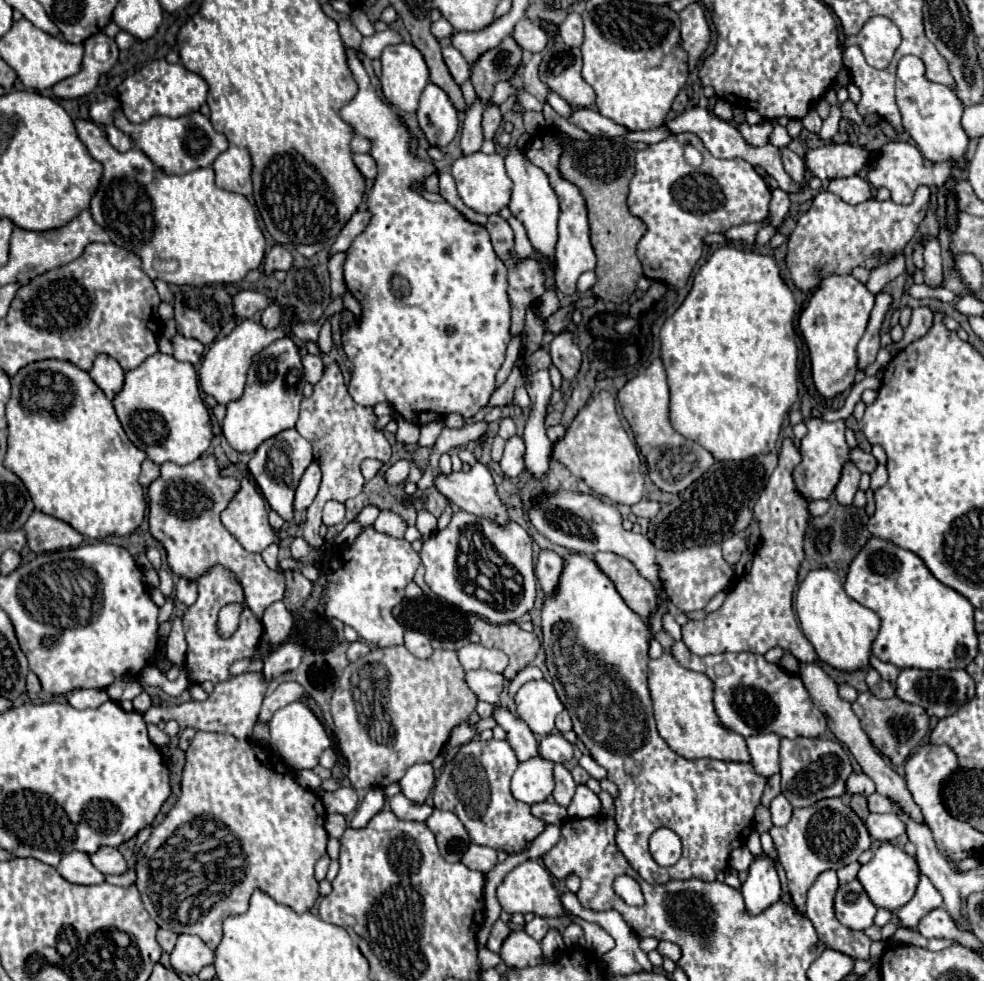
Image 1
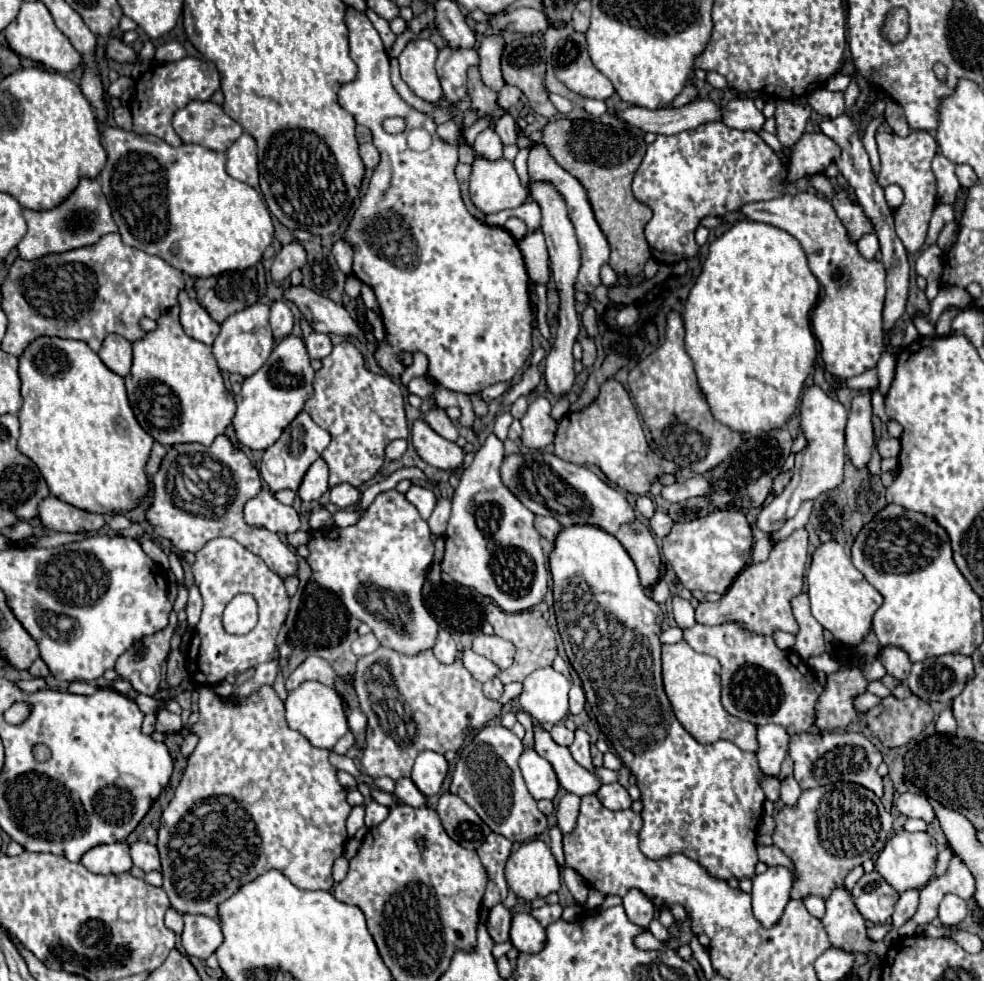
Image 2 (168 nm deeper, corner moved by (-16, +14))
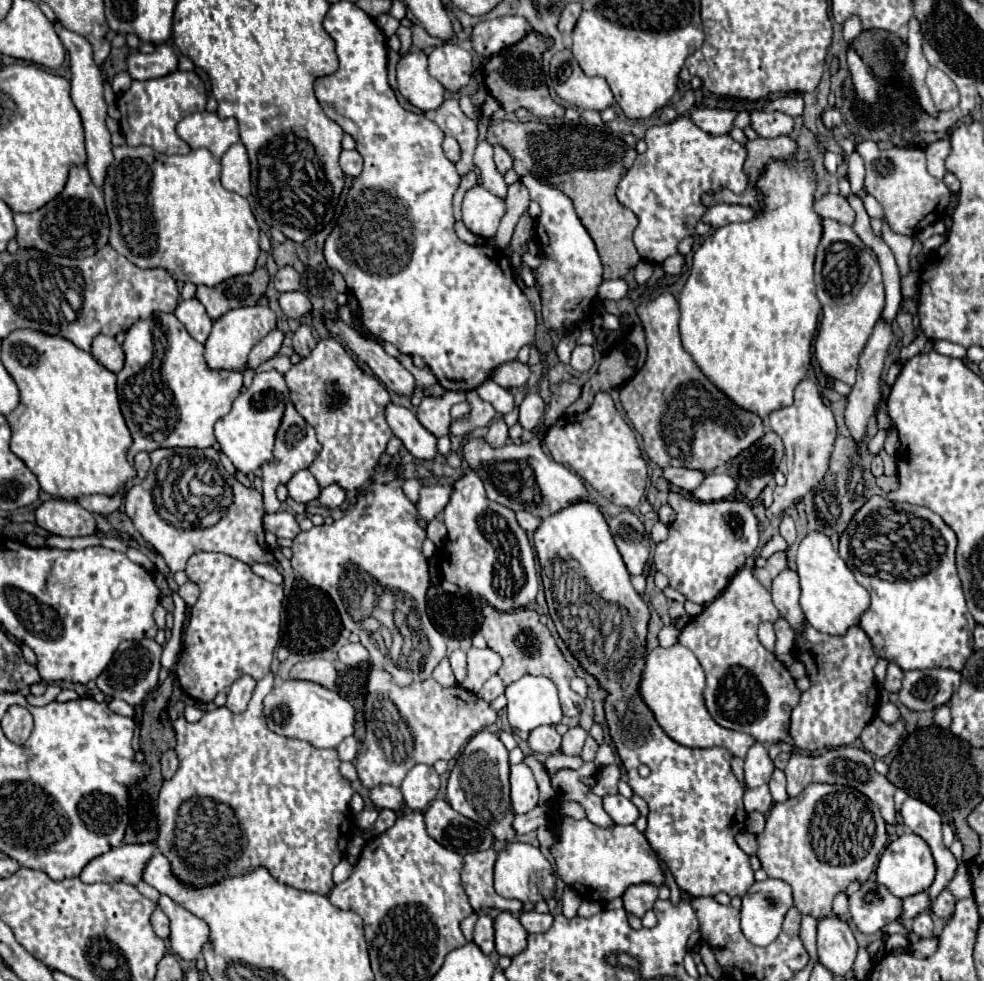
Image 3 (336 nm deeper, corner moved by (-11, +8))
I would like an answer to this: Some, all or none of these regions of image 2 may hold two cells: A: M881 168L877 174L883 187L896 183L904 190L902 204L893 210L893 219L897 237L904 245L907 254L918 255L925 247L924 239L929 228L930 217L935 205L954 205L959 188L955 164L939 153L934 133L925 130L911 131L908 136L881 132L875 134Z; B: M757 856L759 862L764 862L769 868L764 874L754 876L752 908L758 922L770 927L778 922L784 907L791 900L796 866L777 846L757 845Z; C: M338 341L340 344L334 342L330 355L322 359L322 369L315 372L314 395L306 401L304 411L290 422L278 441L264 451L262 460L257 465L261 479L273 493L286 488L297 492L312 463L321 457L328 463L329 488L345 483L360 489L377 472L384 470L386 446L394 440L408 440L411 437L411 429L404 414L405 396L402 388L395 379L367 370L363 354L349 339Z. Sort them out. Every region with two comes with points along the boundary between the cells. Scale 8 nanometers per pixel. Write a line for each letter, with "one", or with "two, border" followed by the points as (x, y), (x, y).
A: two, border (938, 153), (933, 157), (931, 165), (932, 187), (936, 191), (935, 204)
B: two, border (769, 867), (772, 865), (783, 865), (794, 875)
C: two, border (304, 411), (329, 433), (330, 441), (321, 452), (321, 456)

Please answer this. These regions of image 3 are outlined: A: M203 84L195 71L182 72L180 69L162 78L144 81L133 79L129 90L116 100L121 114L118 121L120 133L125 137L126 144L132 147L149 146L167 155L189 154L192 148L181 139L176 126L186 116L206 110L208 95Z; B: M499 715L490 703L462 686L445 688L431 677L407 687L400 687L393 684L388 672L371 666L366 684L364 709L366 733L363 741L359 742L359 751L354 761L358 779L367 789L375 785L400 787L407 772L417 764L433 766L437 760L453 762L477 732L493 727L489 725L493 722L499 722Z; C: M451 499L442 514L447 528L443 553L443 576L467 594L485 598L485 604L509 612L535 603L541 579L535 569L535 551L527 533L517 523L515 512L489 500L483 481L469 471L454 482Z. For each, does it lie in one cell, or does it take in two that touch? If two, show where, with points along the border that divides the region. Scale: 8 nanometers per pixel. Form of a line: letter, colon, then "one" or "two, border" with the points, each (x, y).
A: one
B: one
C: one

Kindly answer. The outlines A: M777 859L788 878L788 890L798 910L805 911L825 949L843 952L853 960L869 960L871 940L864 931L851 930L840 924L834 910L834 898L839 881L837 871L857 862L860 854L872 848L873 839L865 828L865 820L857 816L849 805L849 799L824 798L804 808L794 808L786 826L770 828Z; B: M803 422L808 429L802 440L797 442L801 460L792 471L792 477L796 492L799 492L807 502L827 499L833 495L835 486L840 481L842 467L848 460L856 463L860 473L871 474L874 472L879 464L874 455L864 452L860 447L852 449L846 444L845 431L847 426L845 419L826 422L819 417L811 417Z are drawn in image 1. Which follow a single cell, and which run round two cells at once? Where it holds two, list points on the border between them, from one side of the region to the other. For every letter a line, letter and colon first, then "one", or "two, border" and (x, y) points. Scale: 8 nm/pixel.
A: two, border (835, 870), (827, 869), (823, 871), (811, 884), (806, 892), (805, 910)
B: one

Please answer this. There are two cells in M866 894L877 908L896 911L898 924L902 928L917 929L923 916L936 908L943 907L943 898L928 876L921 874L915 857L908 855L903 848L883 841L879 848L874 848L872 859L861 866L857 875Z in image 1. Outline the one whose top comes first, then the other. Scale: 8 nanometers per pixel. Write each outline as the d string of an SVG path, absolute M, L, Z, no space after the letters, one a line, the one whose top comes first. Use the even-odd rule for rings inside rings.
M883 841L879 848L874 848L872 859L859 868L857 879L878 909L895 911L914 896L920 873L915 857L908 855L898 845Z
M920 873L916 892L910 902L895 910L898 924L902 928L917 929L923 916L940 907L943 907L943 898L940 892L934 887L928 876Z

